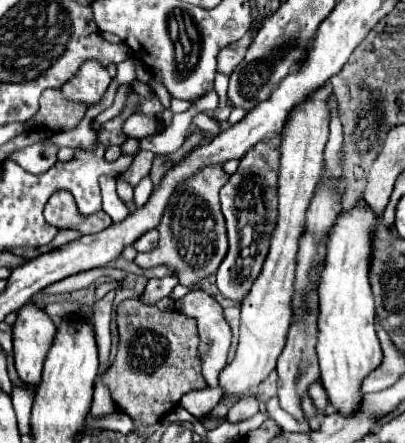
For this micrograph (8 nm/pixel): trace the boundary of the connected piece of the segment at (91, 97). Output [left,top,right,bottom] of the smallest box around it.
[62,62,110,104]

